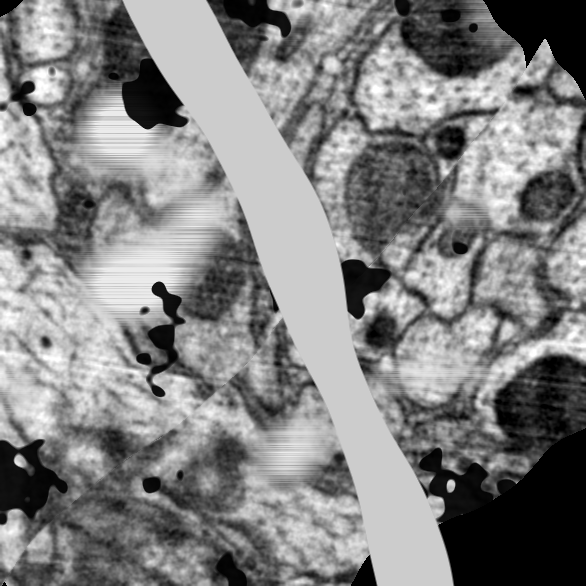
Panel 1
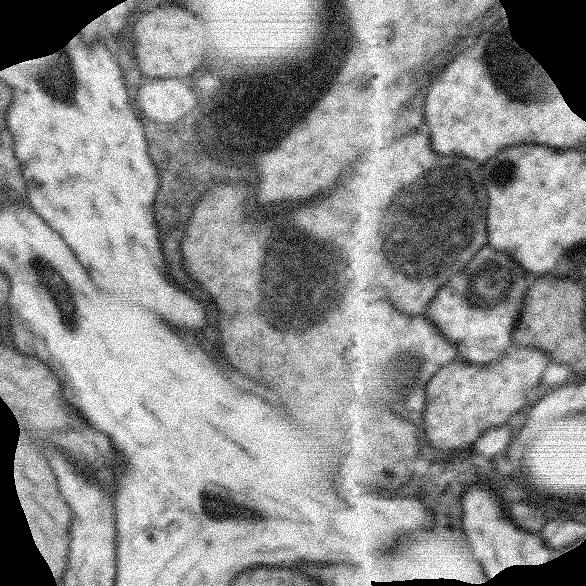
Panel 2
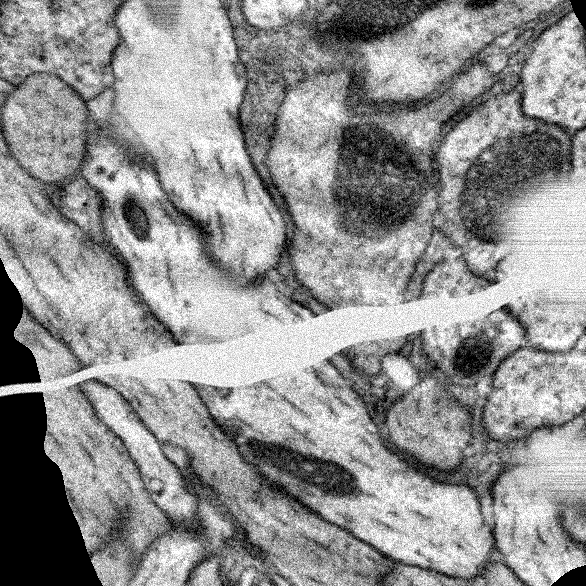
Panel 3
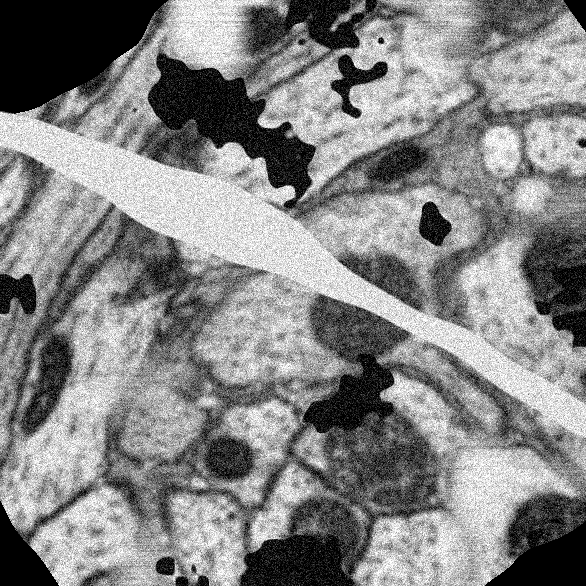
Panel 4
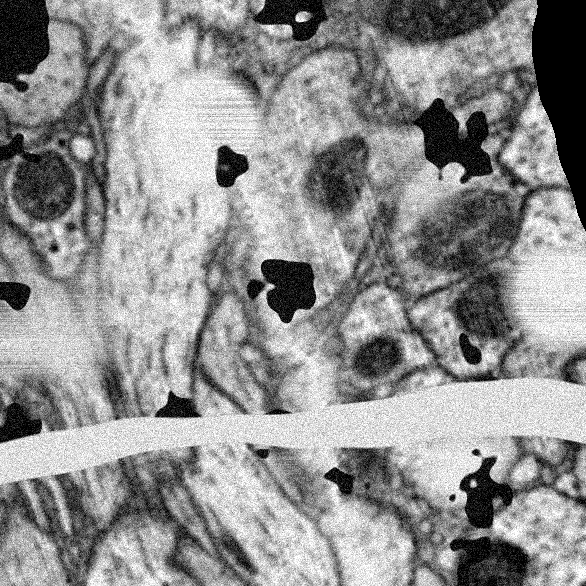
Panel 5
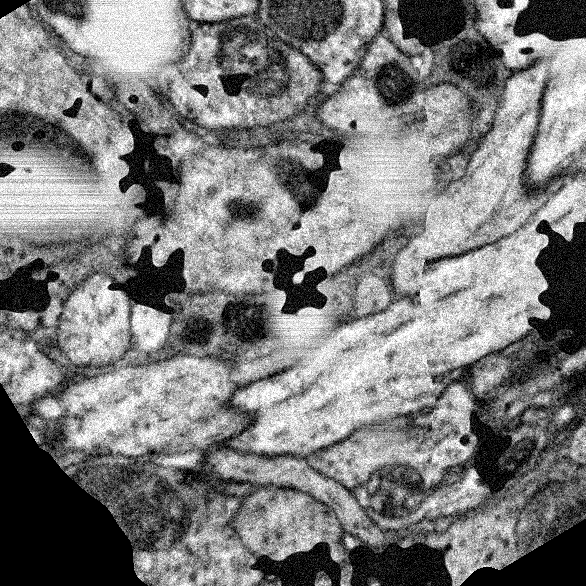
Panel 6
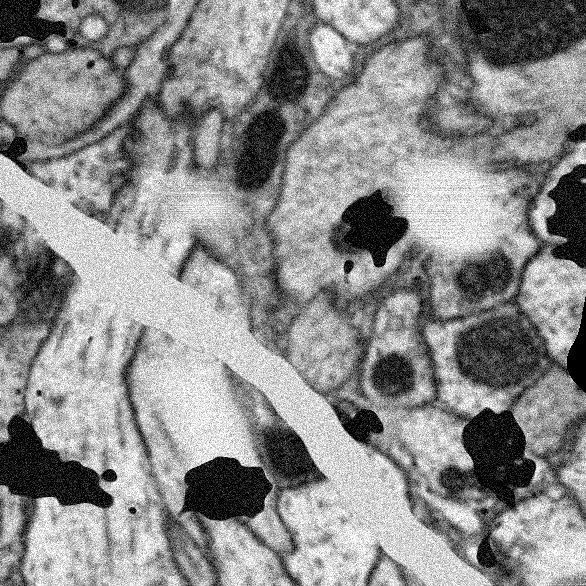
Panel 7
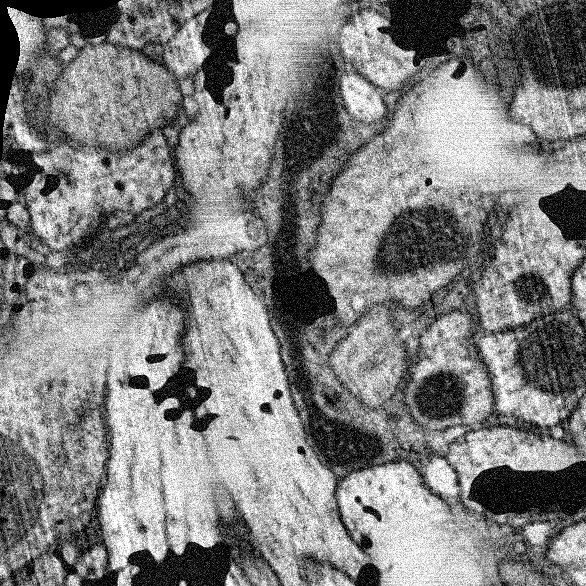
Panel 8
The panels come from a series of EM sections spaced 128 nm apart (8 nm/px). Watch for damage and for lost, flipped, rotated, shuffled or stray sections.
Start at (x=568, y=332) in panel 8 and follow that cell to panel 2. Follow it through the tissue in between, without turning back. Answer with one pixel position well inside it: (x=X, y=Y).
(x=480, y=308)

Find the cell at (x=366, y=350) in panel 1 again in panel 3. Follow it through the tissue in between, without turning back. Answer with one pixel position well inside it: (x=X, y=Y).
(x=468, y=336)

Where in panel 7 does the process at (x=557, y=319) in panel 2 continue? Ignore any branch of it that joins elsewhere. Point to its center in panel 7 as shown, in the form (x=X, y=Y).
(x=540, y=417)

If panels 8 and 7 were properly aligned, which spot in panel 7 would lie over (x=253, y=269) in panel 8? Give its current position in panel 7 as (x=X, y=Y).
(x=229, y=231)

